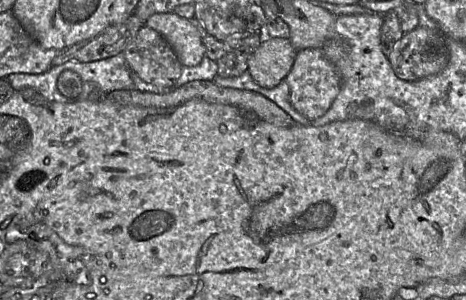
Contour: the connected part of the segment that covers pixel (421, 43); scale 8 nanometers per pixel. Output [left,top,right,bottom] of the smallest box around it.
[388,25,449,82]

